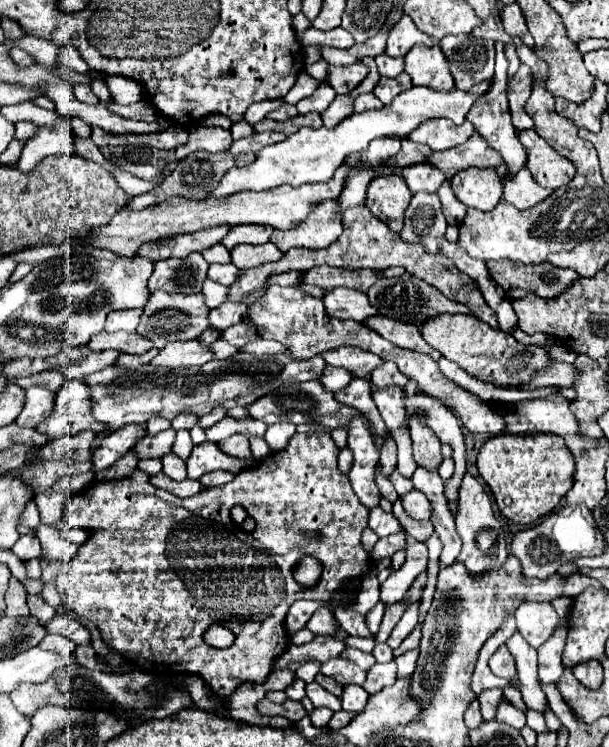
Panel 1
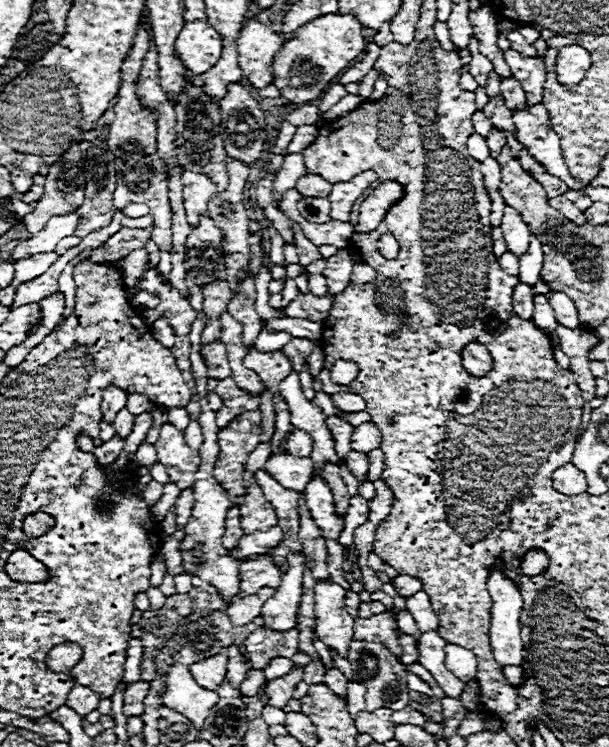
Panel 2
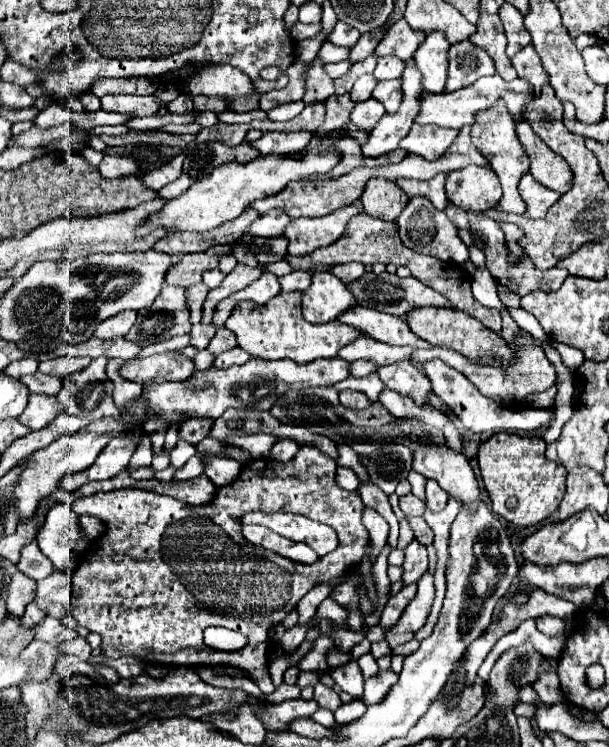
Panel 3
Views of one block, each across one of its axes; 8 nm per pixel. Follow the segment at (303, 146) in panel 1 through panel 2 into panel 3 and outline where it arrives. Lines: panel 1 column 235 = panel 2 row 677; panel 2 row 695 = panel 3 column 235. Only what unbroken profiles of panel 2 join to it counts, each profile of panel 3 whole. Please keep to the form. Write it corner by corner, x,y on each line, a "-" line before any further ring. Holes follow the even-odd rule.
346,124
340,130
332,130
330,134
324,136
314,134
308,146
302,150
302,158
266,154
266,156
258,156
254,162
248,164
224,164
204,180
194,182
182,196
168,200
166,206
158,214
150,216
150,220
138,230
138,236
144,236
158,226
170,226
176,230
190,230
190,232
212,230
222,222
240,216
254,200
280,192
292,180
308,180
312,176
324,176
338,164
342,156
342,152
336,146
340,138
352,138
360,146
366,146
370,132
358,128
356,124

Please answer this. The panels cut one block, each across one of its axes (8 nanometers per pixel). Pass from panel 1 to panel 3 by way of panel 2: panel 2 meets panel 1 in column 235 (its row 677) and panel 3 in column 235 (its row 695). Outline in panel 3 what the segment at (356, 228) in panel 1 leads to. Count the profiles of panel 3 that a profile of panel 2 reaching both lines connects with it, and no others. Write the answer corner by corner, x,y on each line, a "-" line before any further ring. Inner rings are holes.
238,264
226,278
224,282
210,290
208,292
208,298
206,298
206,308
204,308
204,316
202,316
202,322
210,322
212,316
214,316
214,310
218,306
220,300
224,300
226,296
230,296
232,292
238,292
246,286
250,286
254,280
258,280
262,274
264,274
264,266
256,266
256,268
250,268
250,266
244,266
244,264

